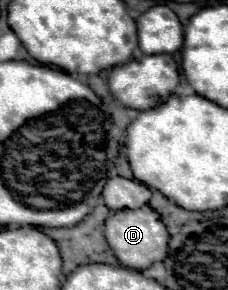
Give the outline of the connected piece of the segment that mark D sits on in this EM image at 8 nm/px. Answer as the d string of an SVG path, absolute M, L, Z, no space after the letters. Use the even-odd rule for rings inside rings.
M148 205L144 209L122 209L116 211L108 221L106 221L106 241L120 259L124 267L144 271L150 265L164 261L168 255L168 231L166 225L162 223L160 215L150 209Z

